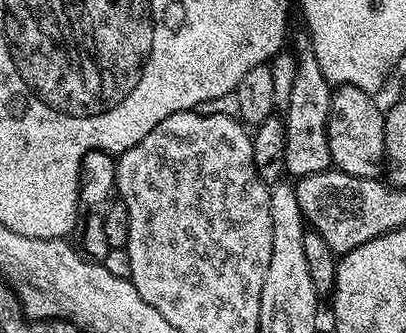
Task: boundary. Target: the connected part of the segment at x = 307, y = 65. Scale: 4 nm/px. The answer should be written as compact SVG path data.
M308 39L299 41L297 48L305 53L296 57L297 69L295 70L294 88L291 90L288 104L283 108L285 170L290 177L293 175L293 178L330 171L333 163L327 138L327 126L329 125L329 111L334 89L327 82L323 70L319 70L319 62L310 51L310 41Z

